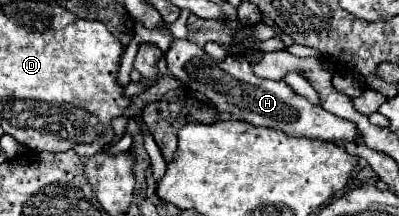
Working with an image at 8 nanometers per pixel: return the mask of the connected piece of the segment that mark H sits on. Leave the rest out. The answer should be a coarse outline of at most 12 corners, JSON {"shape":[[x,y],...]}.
{"shape":[[172,40],[168,72],[218,112],[288,136],[352,142],[356,124],[264,80],[244,56]]}

